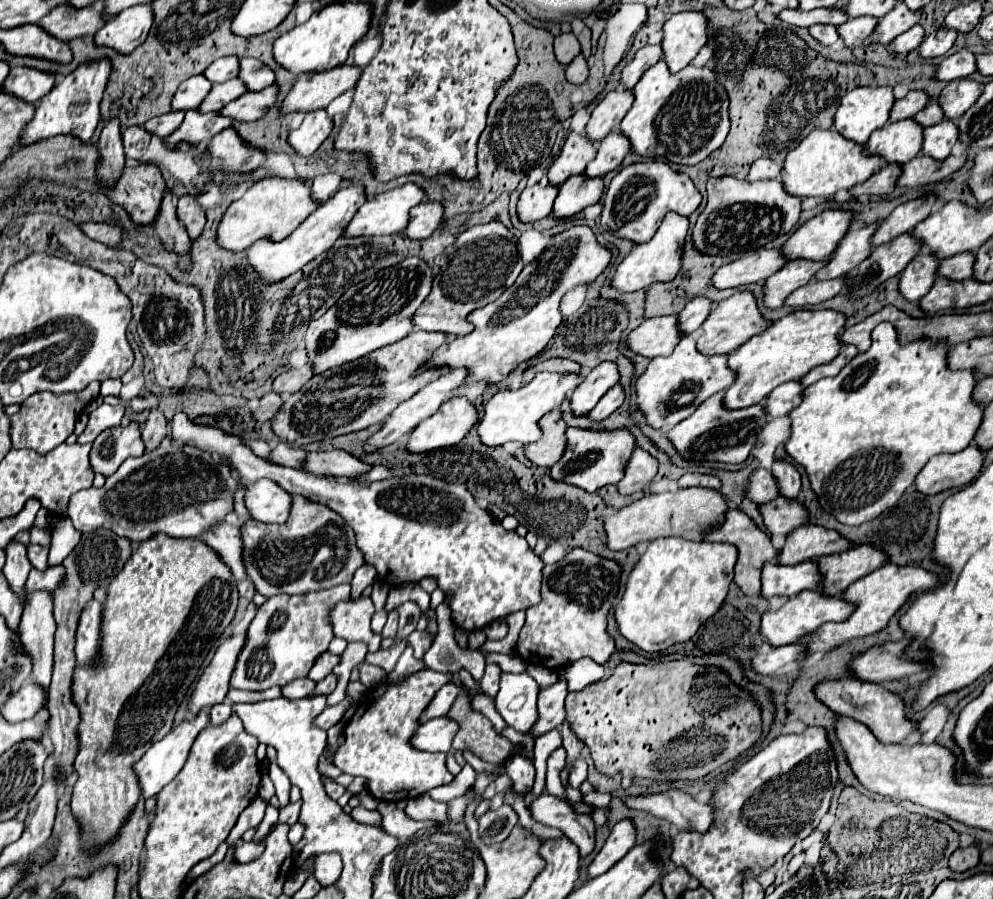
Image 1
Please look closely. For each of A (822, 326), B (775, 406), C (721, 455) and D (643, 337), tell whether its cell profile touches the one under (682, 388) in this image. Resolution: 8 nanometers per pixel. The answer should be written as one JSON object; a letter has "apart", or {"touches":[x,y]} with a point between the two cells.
{"A":{"touches":[732,370]},"B":"apart","C":{"touches":[695,409]},"D":{"touches":[670,353]}}

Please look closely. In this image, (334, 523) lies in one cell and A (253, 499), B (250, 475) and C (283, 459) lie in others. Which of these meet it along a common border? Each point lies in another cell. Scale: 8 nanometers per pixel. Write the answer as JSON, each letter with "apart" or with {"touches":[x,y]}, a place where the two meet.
{"A":{"touches":[273,522]},"B":{"touches":[340,516]},"C":"apart"}

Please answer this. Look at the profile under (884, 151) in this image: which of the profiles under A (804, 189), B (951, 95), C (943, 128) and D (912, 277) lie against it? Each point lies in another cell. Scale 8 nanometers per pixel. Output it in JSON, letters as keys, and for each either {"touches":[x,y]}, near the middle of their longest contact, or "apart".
{"A":{"touches":[870,155]},"B":"apart","C":{"touches":[922,140]},"D":"apart"}

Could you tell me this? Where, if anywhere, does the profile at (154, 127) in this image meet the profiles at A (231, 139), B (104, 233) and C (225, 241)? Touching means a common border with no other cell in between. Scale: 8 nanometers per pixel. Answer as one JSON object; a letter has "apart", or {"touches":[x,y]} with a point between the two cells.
{"A":"apart","B":"apart","C":"apart"}

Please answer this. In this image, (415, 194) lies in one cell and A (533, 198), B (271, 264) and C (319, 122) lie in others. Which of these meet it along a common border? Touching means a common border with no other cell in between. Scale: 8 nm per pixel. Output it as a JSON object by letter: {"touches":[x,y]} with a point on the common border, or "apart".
{"A":"apart","B":{"touches":[353,216]},"C":"apart"}

